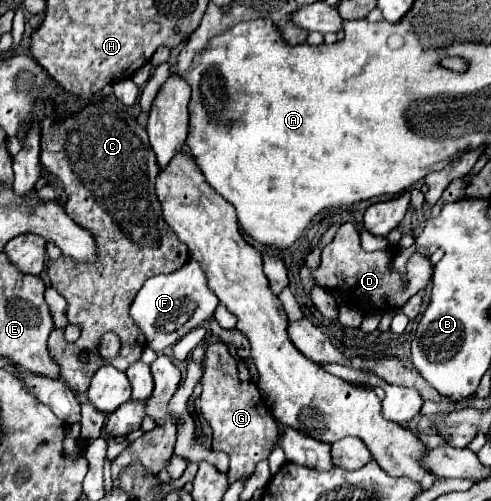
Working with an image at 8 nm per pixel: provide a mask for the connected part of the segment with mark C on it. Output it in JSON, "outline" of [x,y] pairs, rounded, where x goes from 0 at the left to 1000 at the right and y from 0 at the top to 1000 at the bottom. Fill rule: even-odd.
{"outline":[[[94,200],[81,323],[106,351],[126,359],[130,383],[138,387],[130,415],[155,447],[183,459],[196,483],[196,519],[175,527],[143,511],[98,519],[94,543],[102,567],[138,599],[138,643],[167,655],[167,671],[151,687],[134,687],[130,663],[106,663],[98,695],[122,727],[122,754],[163,786],[175,786],[183,754],[204,731],[232,727],[253,743],[269,723],[285,719],[297,675],[261,627],[265,603],[273,603],[273,591],[305,551],[354,543],[379,523],[379,487],[363,479],[330,435],[330,415],[314,383],[326,335],[305,295],[297,255],[240,204],[208,200],[130,240],[114,240],[110,220],[110,204]],[[212,663],[236,663],[244,671],[244,707],[224,723],[200,723],[200,711],[163,723],[167,703],[196,707],[196,687]]]}

